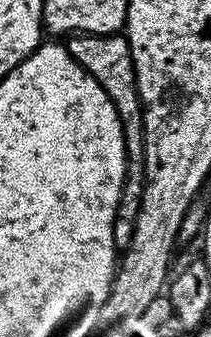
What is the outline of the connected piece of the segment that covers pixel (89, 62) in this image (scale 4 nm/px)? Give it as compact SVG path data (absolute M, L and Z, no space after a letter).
M124 33L75 34L68 39L67 49L71 57L86 70L107 92L111 104L115 104L119 137L125 141L125 172L121 187L121 199L113 225L115 244L119 248L129 245L133 235L133 221L137 219L141 203L141 189L145 187L145 111L141 109L141 97L135 76L135 64L131 56L129 39Z

